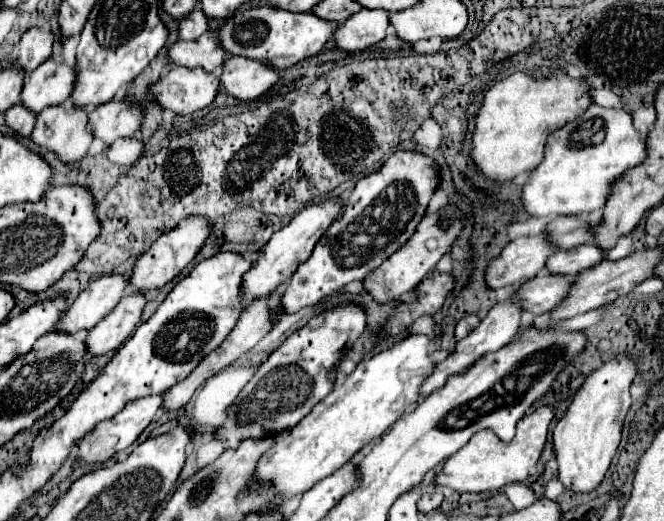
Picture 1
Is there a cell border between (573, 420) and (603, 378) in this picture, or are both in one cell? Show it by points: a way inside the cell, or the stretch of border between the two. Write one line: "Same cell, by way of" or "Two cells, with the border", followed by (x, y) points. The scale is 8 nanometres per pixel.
Same cell, by way of (597, 384)

